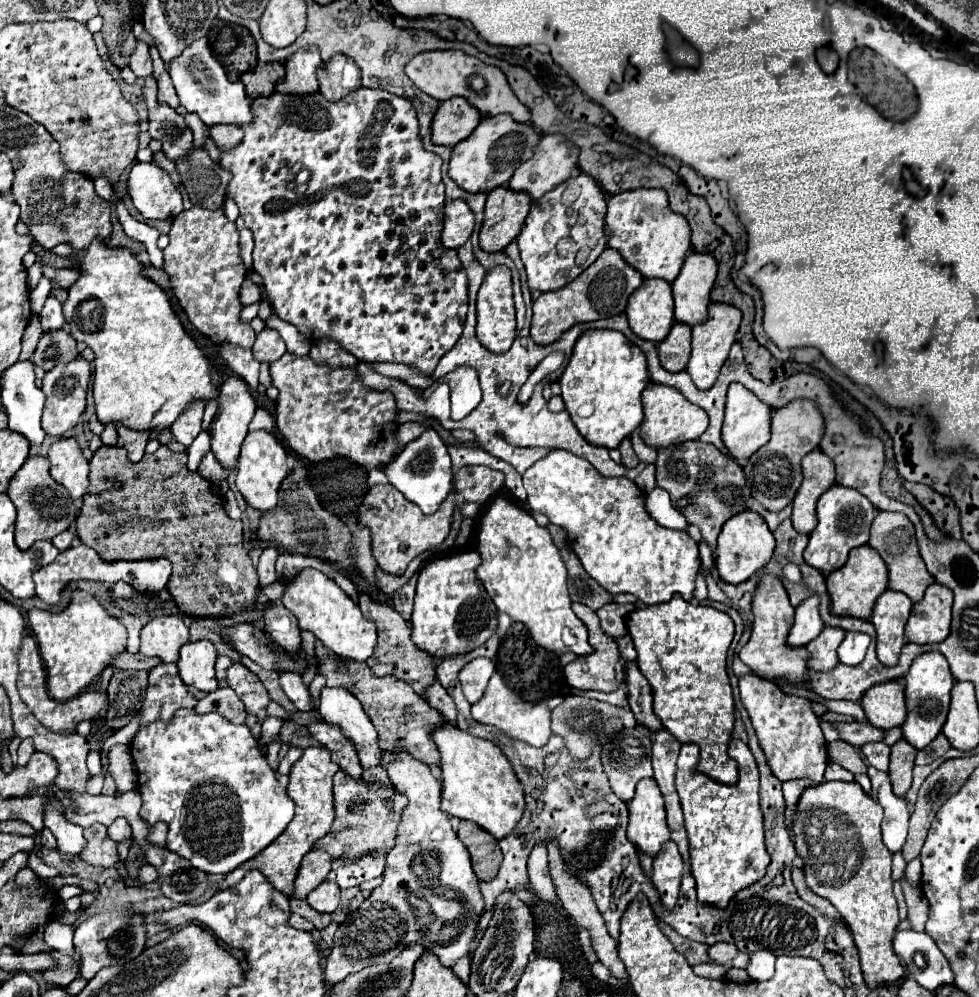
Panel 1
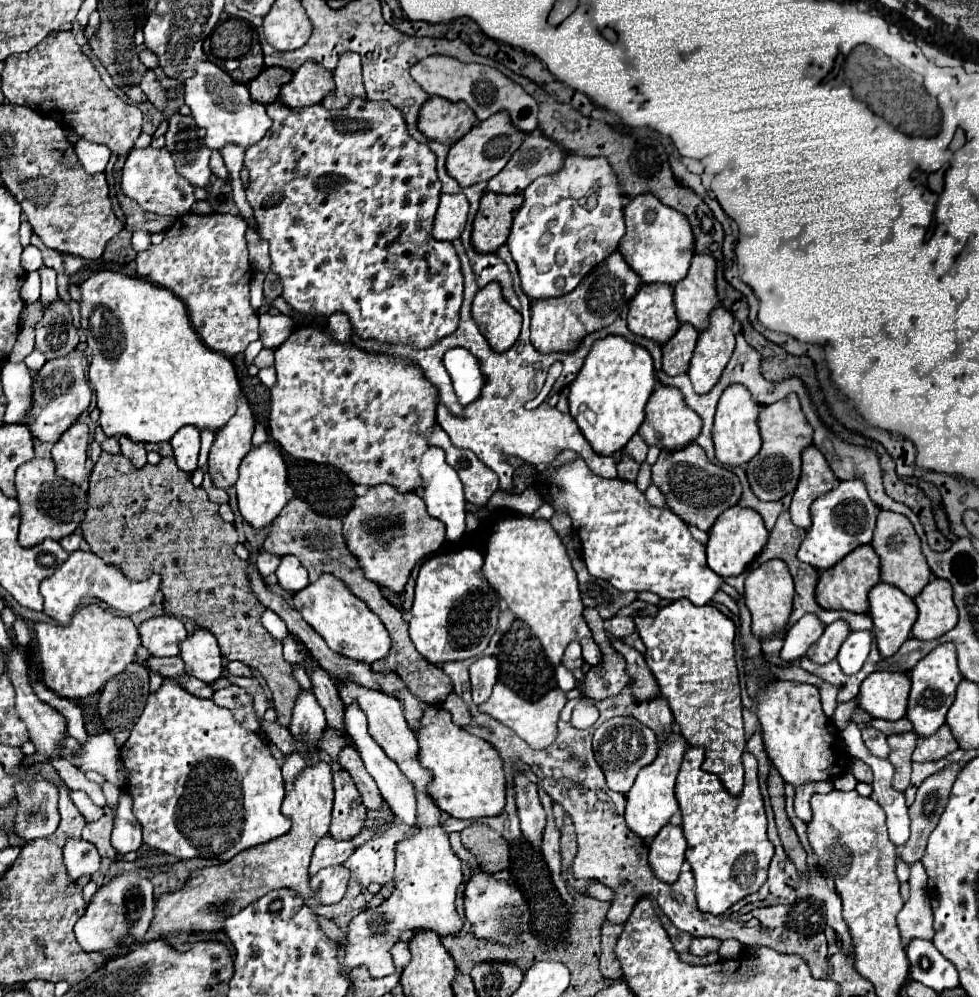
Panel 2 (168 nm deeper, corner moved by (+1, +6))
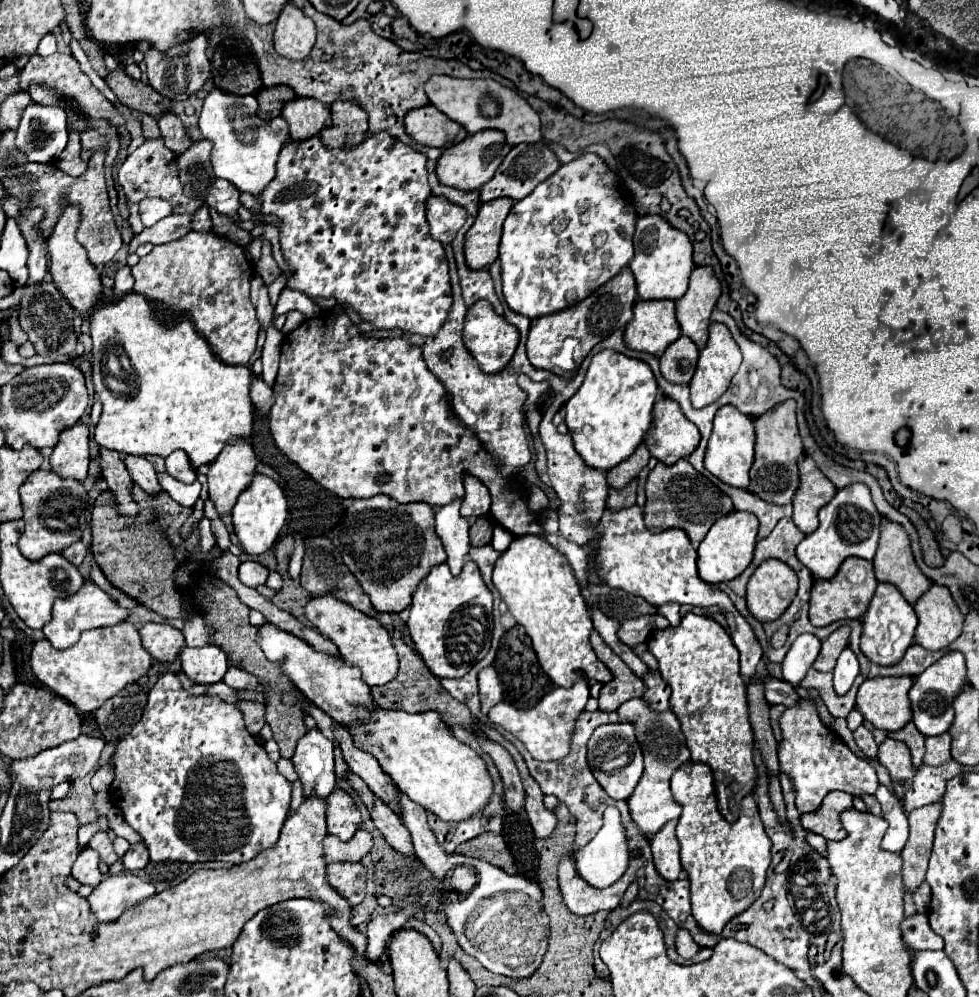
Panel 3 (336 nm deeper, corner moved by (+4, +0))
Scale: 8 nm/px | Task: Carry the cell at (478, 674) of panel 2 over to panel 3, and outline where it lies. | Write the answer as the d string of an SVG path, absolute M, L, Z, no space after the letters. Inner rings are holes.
M487 666L479 672L479 696L481 696L483 714L487 714L489 708L493 708L503 700L503 688L493 666Z

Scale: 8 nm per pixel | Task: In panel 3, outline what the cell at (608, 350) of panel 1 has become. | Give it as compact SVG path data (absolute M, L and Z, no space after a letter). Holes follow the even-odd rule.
M615 350L593 356L585 384L565 404L565 424L583 462L597 470L609 470L627 460L645 440L653 424L657 382L645 362L627 358Z

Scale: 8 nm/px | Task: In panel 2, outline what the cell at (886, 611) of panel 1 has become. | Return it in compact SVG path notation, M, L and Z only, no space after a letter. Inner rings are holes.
M876 584L870 590L870 618L874 622L874 636L878 650L884 658L898 652L898 648L908 640L910 628L918 616L916 604L902 590L892 584Z

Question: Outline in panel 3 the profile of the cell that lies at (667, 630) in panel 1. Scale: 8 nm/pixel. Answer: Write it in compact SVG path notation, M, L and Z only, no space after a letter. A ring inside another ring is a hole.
M689 612L683 616L677 628L659 630L649 640L649 650L659 662L659 672L671 686L671 710L681 722L681 730L687 738L687 748L691 750L693 762L703 762L711 766L715 776L715 794L719 812L727 822L735 822L741 812L741 800L749 796L757 786L757 770L753 762L753 730L749 724L749 704L747 704L747 686L739 674L739 652L733 646L731 636L707 616L697 616Z

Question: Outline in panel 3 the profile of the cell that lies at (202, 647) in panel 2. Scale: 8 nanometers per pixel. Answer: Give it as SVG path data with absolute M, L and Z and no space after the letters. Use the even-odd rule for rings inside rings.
M185 646L179 658L183 672L197 684L221 682L229 668L227 654L219 646L203 646L203 648Z

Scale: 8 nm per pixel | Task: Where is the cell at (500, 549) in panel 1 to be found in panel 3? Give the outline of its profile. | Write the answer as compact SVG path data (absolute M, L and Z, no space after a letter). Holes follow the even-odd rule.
M515 538L509 550L503 552L495 564L493 584L505 600L509 612L531 638L543 672L557 686L573 686L575 672L583 672L589 686L595 682L607 684L613 680L609 668L595 656L591 648L589 636L593 632L593 622L589 618L585 598L581 596L581 586L569 566L569 560L551 544L547 544L545 538Z

